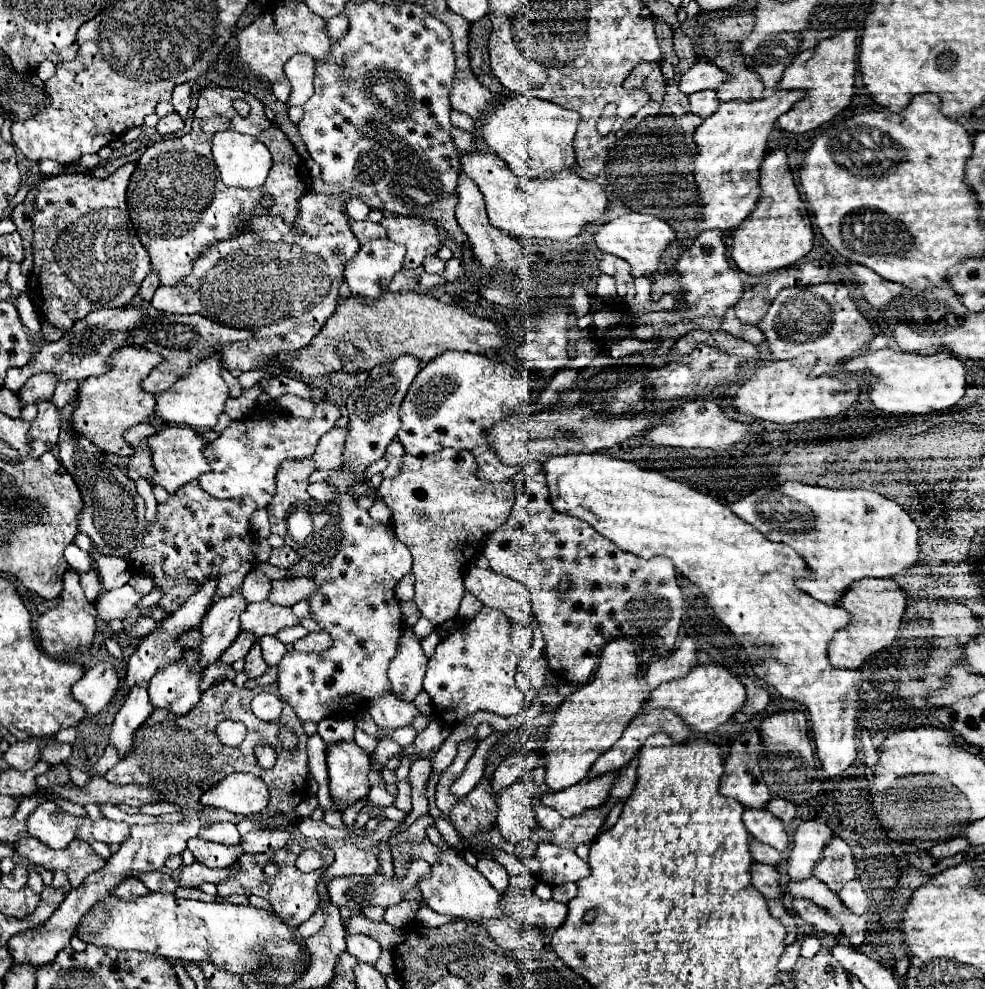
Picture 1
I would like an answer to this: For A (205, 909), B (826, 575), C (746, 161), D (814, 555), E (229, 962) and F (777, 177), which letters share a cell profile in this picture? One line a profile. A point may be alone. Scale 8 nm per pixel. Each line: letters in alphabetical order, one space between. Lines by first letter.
A E
B D
C
F

